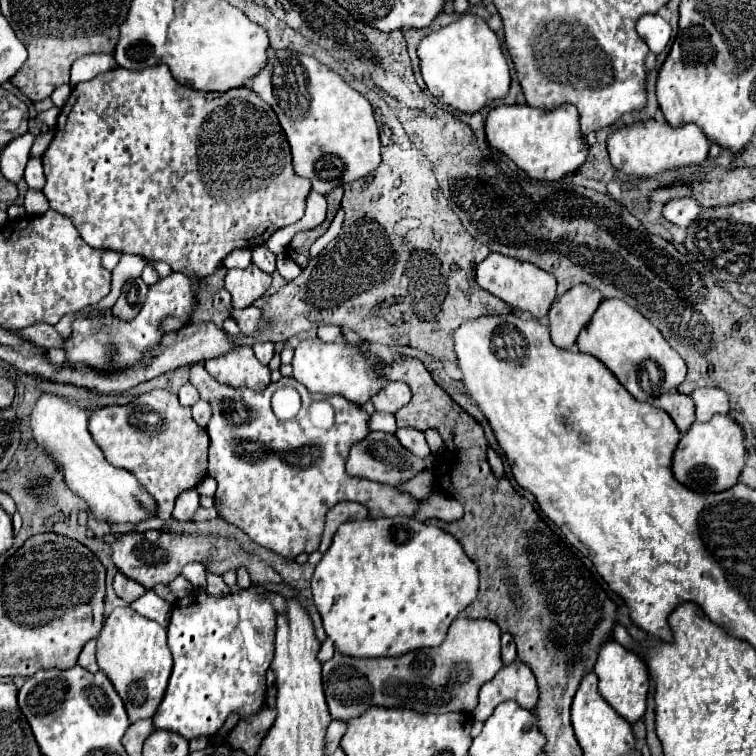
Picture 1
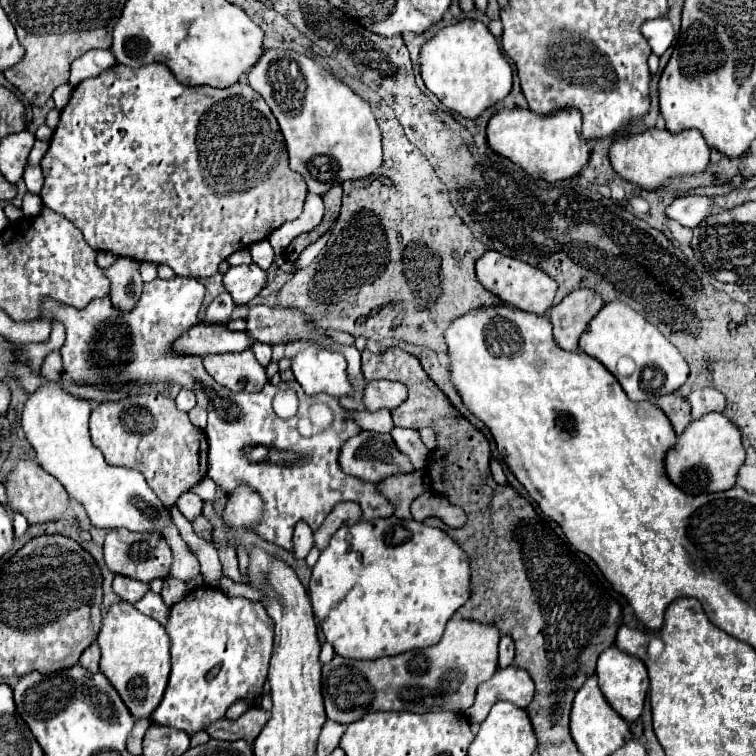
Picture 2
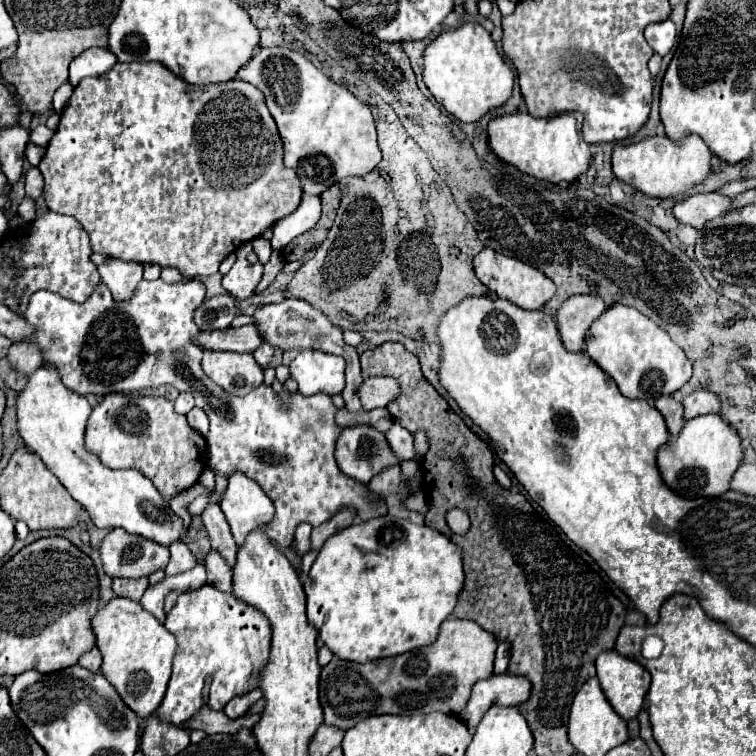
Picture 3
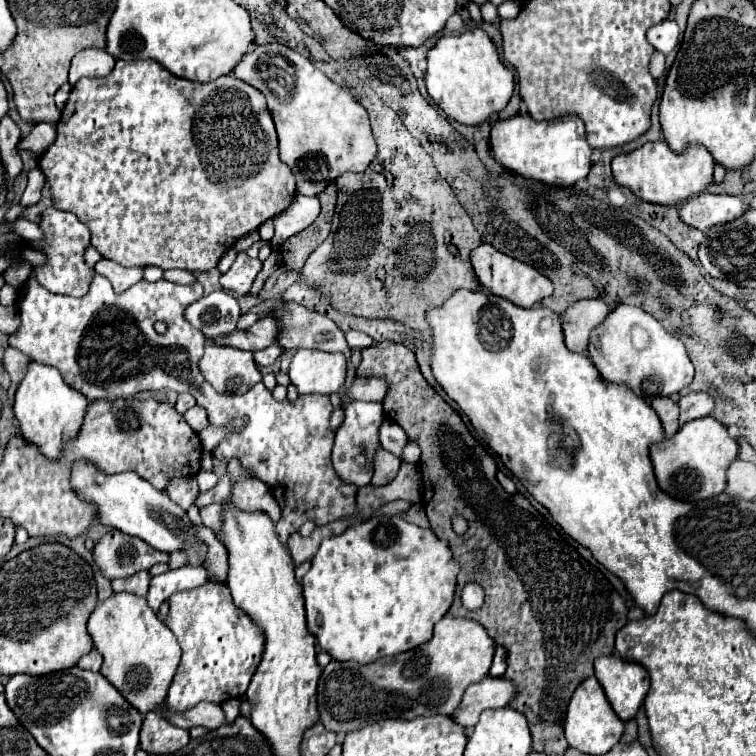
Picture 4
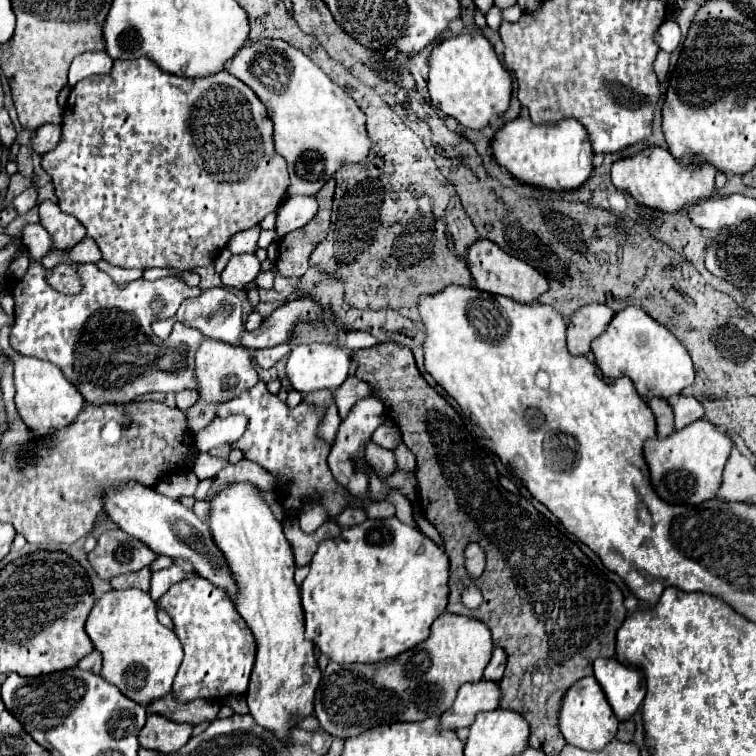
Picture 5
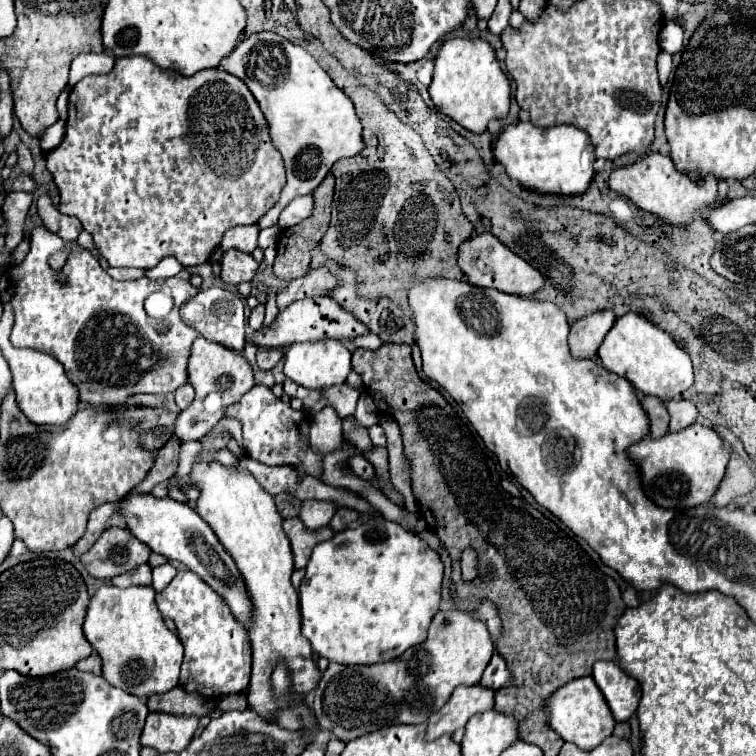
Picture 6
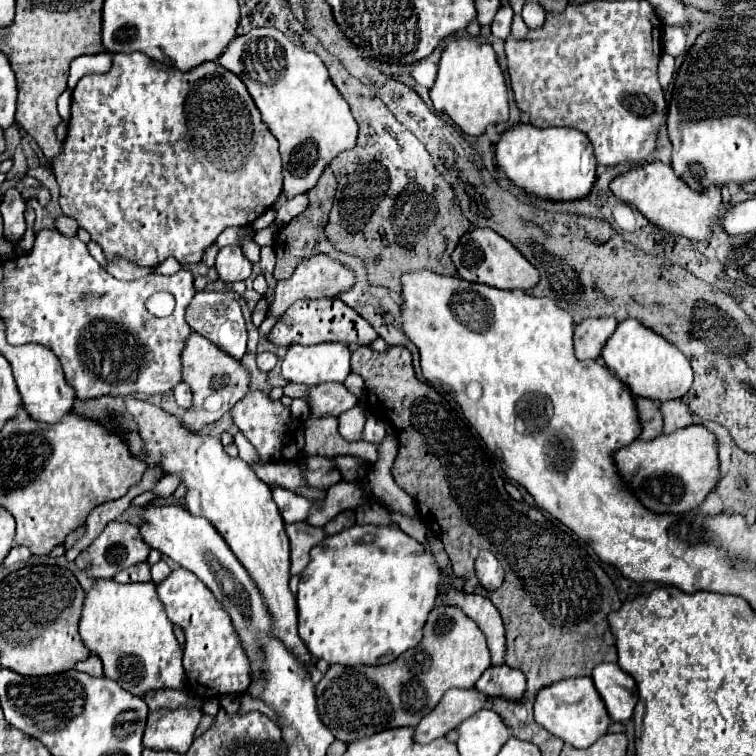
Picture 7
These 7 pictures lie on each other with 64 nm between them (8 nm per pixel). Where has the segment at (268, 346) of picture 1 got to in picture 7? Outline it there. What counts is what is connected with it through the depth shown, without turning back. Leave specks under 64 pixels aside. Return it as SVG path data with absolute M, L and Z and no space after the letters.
M262 352L262 354L258 354L258 368L260 368L262 372L270 372L270 370L276 366L276 362L278 362L278 358L276 358L276 354L272 354L272 352Z

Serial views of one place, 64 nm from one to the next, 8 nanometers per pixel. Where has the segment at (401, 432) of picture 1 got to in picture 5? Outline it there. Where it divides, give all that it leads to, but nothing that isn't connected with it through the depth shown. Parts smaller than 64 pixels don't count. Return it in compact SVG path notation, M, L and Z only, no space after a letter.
M380 424L372 436L372 442L382 446L382 448L388 448L388 450L396 450L396 446L402 442L402 434L400 430L394 426L394 424Z

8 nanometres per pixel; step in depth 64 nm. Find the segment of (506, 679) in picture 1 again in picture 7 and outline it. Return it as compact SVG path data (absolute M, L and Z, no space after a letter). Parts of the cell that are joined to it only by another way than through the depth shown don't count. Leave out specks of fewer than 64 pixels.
M452 688L444 694L436 710L432 710L428 716L422 718L422 722L416 726L416 742L428 744L440 736L446 736L450 730L456 730L466 718L482 710L488 702L488 696L472 690L460 690Z

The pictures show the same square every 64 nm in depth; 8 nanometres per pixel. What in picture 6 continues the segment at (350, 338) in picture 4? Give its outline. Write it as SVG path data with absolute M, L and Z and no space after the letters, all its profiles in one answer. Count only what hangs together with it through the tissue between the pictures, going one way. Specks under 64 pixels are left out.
M368 332L368 334L358 336L356 340L352 340L352 344L354 344L356 348L368 348L368 350L374 350L374 348L382 346L382 340L380 340L378 336L374 336L372 332Z

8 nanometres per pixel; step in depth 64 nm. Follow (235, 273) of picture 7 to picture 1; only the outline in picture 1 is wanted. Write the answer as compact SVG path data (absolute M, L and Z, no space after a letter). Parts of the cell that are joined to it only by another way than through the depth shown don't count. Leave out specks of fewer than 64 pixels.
M250 264L242 270L228 270L224 288L232 294L234 308L248 308L264 296L264 292L270 288L270 282L270 274L262 272L256 264Z

